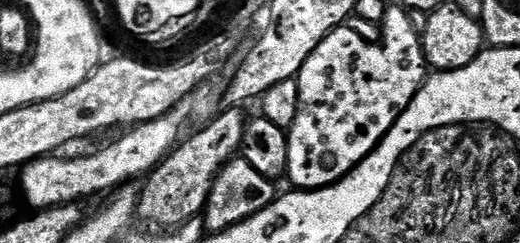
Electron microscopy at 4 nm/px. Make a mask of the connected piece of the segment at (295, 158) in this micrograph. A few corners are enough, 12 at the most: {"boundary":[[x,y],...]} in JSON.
{"boundary":[[338,28],[297,73],[287,182],[343,180],[427,77],[415,29]]}

